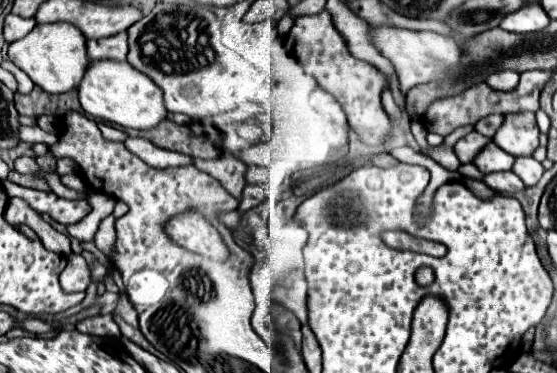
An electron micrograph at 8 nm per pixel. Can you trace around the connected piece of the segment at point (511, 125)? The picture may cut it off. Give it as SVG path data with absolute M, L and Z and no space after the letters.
M533 112L507 114L493 142L511 156L531 156L539 146L539 128Z

